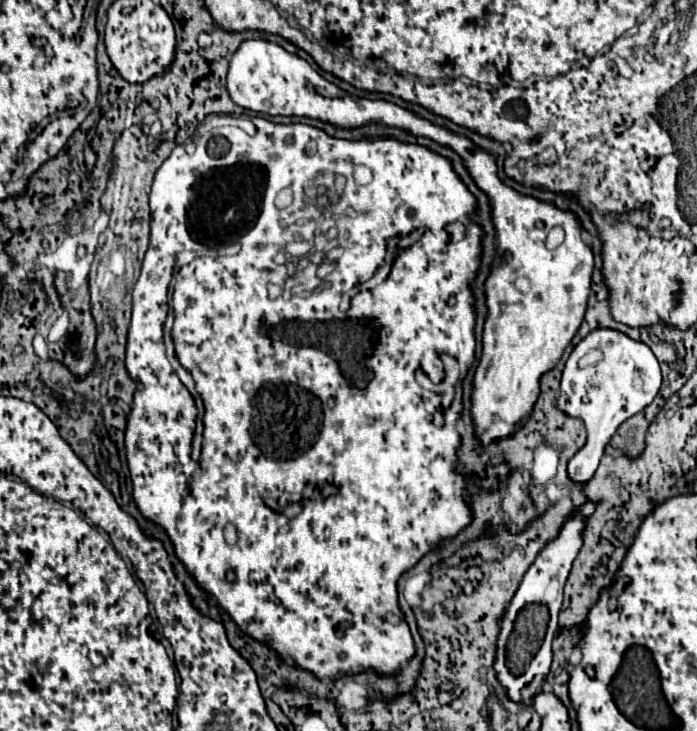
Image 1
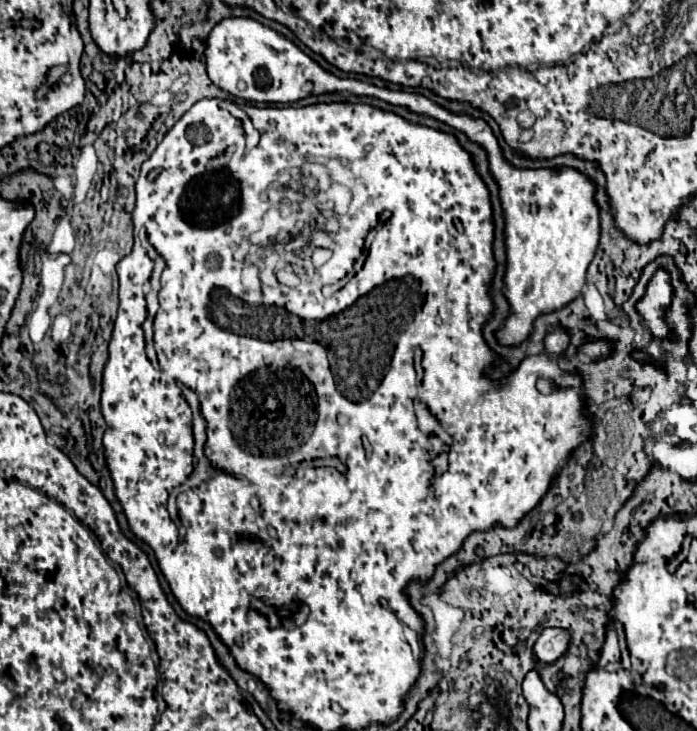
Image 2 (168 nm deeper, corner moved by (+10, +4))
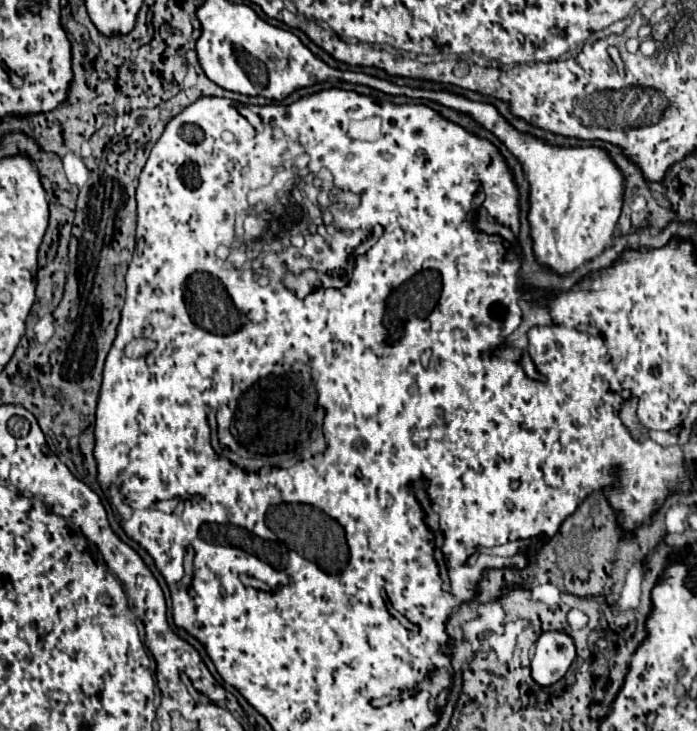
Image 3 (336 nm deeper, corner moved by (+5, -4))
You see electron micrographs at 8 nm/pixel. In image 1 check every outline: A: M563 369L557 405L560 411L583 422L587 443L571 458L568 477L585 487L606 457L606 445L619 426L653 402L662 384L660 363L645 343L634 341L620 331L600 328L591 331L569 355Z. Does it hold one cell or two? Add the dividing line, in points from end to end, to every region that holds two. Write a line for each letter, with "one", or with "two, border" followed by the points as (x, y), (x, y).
A: one

